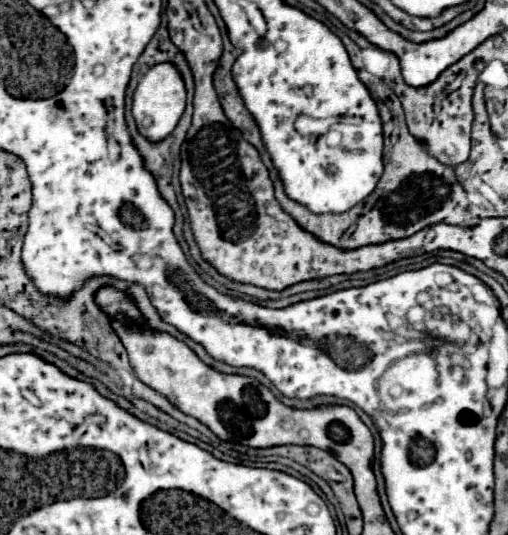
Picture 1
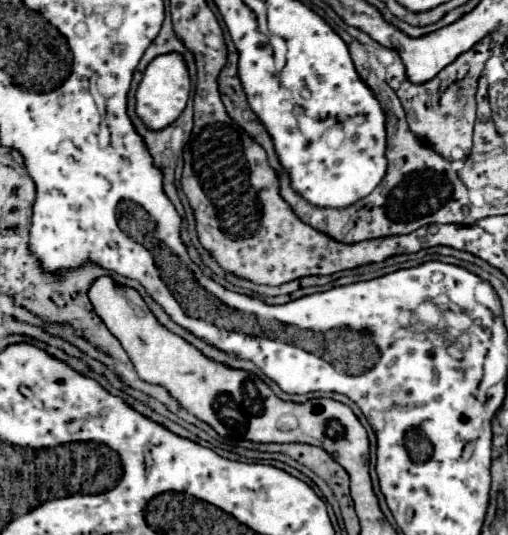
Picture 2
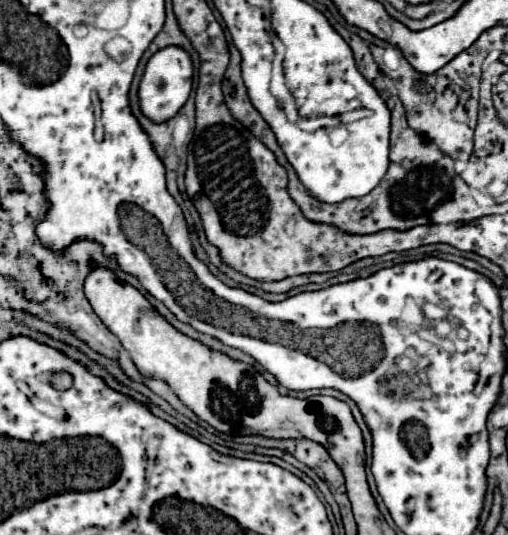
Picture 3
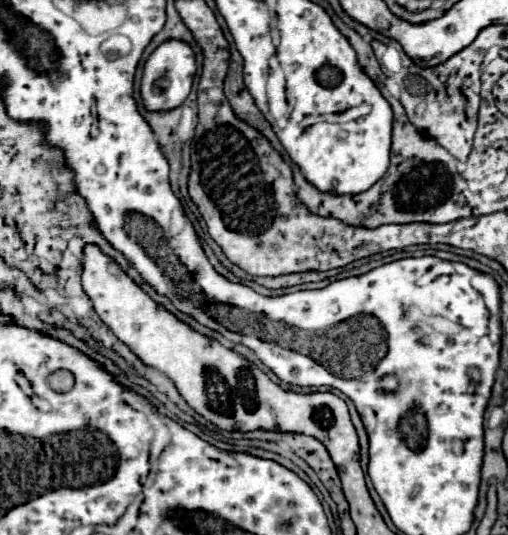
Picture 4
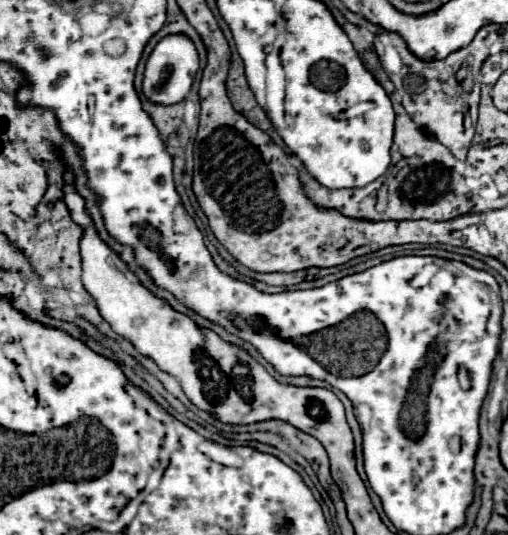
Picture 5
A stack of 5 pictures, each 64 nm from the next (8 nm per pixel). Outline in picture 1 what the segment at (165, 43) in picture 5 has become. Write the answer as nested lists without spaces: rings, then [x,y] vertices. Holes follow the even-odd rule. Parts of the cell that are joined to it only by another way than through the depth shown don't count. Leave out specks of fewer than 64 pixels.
[[[160,64],[160,68],[152,68],[152,72],[148,72],[140,80],[140,84],[134,92],[132,116],[136,120],[138,132],[144,138],[148,138],[150,142],[162,142],[176,128],[176,124],[184,112],[184,106],[186,106],[184,82],[180,80],[180,76],[176,76],[176,68],[172,68],[172,64]]]

